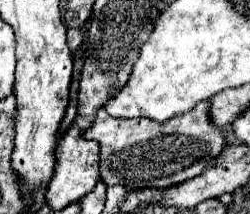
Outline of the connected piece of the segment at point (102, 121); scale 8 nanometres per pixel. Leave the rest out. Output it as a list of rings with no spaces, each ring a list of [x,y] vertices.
[[[200,101],[192,111],[178,115],[170,121],[154,121],[154,119],[114,119],[106,113],[106,109],[98,109],[92,129],[84,133],[86,139],[94,139],[100,143],[100,179],[106,185],[124,185],[130,191],[148,189],[164,189],[186,179],[198,177],[206,167],[216,165],[216,159],[226,149],[226,133],[210,121],[210,101]]]

